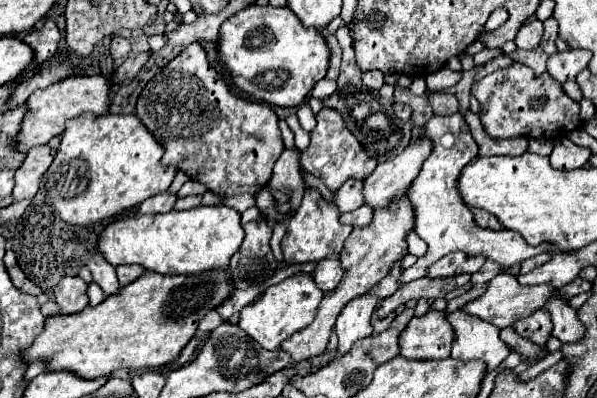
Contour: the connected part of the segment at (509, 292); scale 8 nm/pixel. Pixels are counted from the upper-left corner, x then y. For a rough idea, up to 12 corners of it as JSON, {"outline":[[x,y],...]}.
{"outline":[[500,273],[462,311],[510,327],[542,309],[552,285]]}

